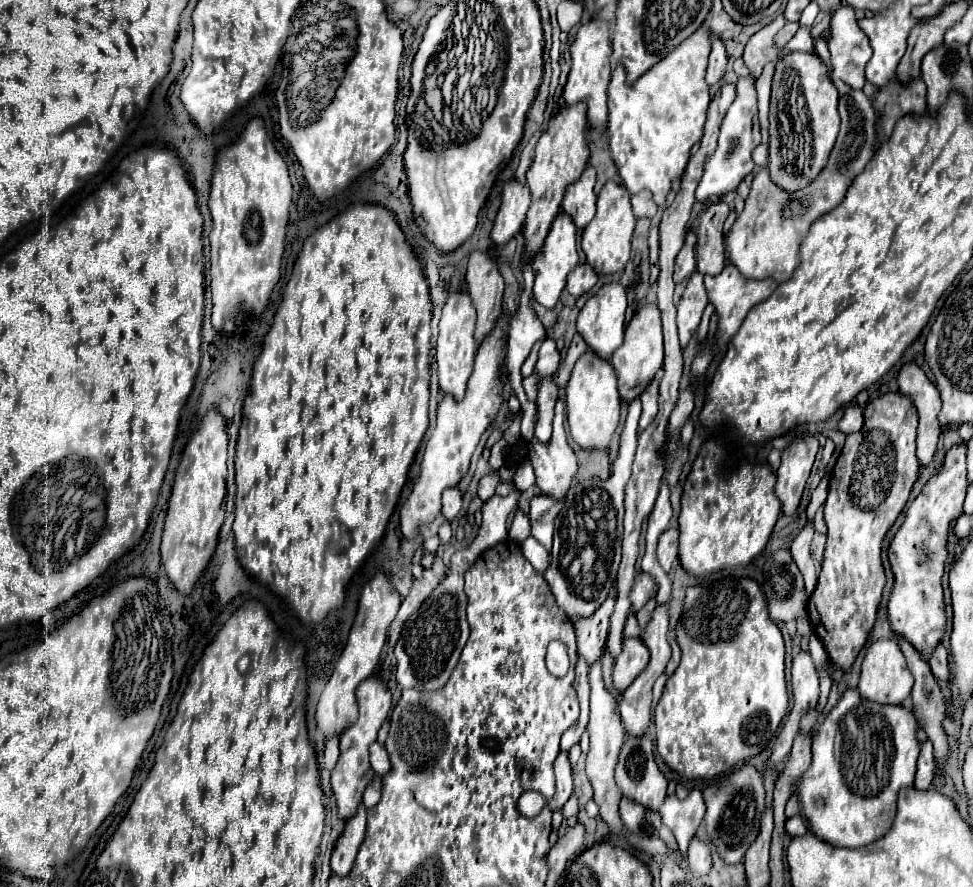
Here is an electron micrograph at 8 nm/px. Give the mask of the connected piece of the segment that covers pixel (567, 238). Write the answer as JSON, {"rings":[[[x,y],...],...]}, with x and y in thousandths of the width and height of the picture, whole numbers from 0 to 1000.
{"rings":[[[575,239],[572,246],[568,248],[564,264],[554,282],[554,286],[548,291],[548,307],[550,307],[550,320],[548,320],[548,336],[560,345],[560,347],[568,347],[575,338],[577,327],[581,325],[581,313],[583,309],[593,300],[593,277],[591,277],[591,266],[593,266],[593,257],[589,253],[589,246],[581,239]]]}

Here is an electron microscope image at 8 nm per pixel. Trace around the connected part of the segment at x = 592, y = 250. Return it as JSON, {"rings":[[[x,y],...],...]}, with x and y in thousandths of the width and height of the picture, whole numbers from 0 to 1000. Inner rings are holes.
{"rings":[[[628,203],[618,212],[614,221],[614,241],[601,255],[599,266],[597,266],[597,280],[603,289],[603,298],[612,302],[614,309],[638,307],[644,298],[644,289],[649,282],[649,264],[653,257],[653,244],[651,244],[646,223],[649,221],[642,216],[640,207],[634,207]]]}

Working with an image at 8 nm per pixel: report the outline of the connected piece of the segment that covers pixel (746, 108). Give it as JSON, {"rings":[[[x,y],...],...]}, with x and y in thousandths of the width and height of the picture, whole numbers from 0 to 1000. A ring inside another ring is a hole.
{"rings":[[[772,86],[760,88],[757,92],[757,108],[753,117],[749,120],[741,147],[739,147],[739,165],[731,180],[725,185],[725,196],[716,210],[716,225],[727,228],[733,225],[733,221],[743,221],[745,216],[751,216],[760,210],[760,205],[774,194],[774,180],[772,171],[780,165],[782,151],[780,151],[780,135],[778,135],[778,106],[776,106],[776,92]]]}

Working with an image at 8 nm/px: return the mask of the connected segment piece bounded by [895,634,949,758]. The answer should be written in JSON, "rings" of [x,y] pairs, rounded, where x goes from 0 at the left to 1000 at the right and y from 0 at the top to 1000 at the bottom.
{"rings":[[[920,715],[920,722],[930,737],[932,753],[938,760],[938,805],[945,814],[945,821],[951,823],[953,832],[957,834],[961,843],[961,855],[975,855],[975,839],[973,830],[967,823],[967,812],[971,809],[971,794],[973,785],[967,780],[965,771],[957,762],[957,755],[953,753],[953,746],[947,742],[947,737],[924,715]]]}

